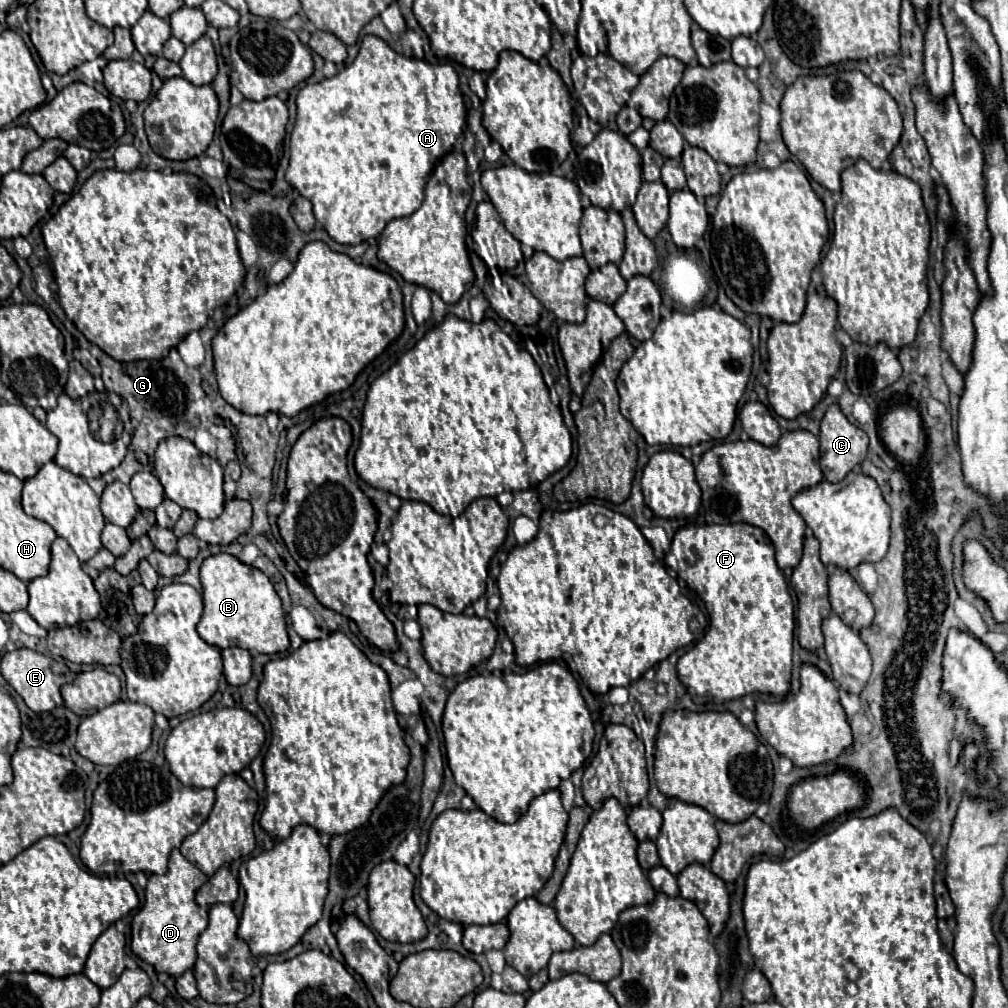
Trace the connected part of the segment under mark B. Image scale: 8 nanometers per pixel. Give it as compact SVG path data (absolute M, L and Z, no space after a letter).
M216 554L204 560L200 580L204 586L204 614L198 622L202 640L220 650L236 646L260 654L282 654L290 648L284 608L266 574L232 554Z

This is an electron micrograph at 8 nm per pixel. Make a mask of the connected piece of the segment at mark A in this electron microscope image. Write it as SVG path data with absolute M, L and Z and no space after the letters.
M364 36L360 44L360 52L356 60L346 66L342 72L338 72L332 78L326 78L318 84L306 84L296 98L298 104L298 116L296 124L290 136L290 166L286 170L286 180L304 196L312 202L314 206L314 216L322 224L322 228L330 234L332 240L340 244L360 244L364 240L380 236L380 232L386 228L386 224L394 218L402 218L412 214L414 210L420 208L424 200L424 186L434 170L434 166L440 162L440 158L454 150L454 144L462 136L462 128L466 124L466 106L462 92L458 88L458 74L450 64L430 64L424 59L406 58L402 54L396 54L384 40L378 36Z

